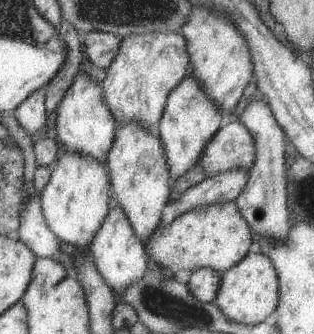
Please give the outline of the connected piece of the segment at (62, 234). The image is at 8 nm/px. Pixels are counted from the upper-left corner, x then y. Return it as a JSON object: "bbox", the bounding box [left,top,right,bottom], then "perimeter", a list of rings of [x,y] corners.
{"bbox":[39,148,110,250],"perimeter":[[[62,148],[50,171],[47,185],[39,192],[42,215],[47,227],[57,237],[58,243],[87,250],[95,231],[101,227],[110,209],[107,165]]]}

